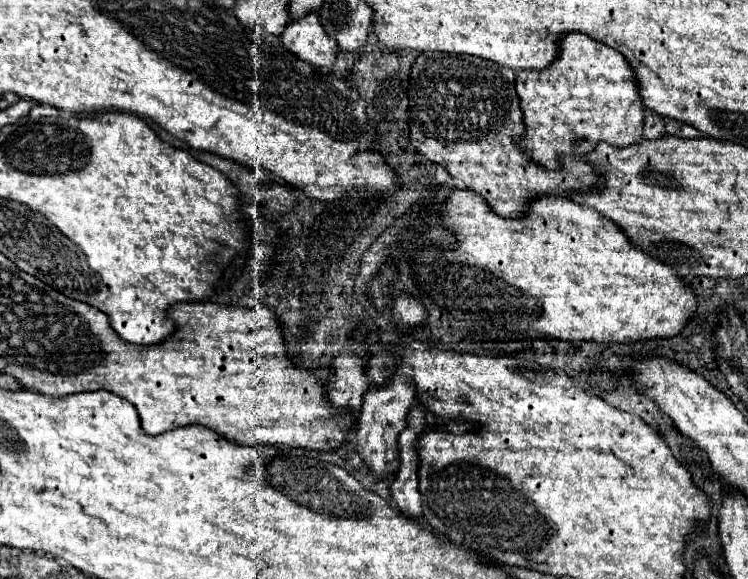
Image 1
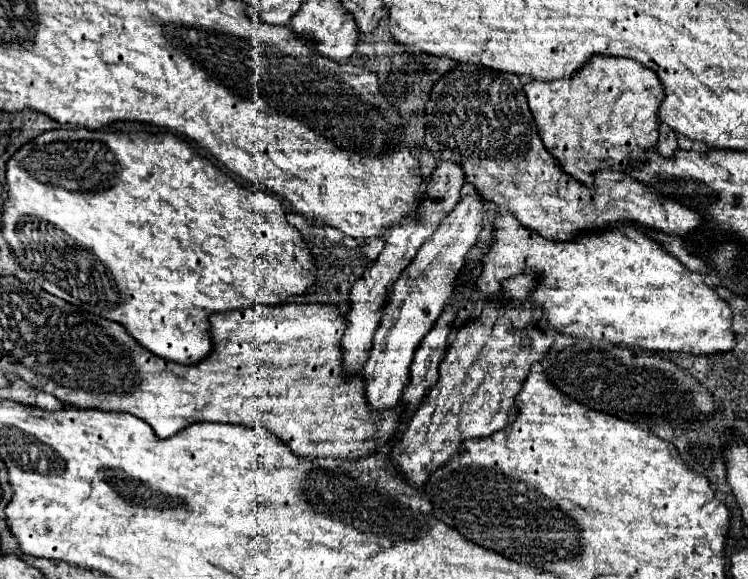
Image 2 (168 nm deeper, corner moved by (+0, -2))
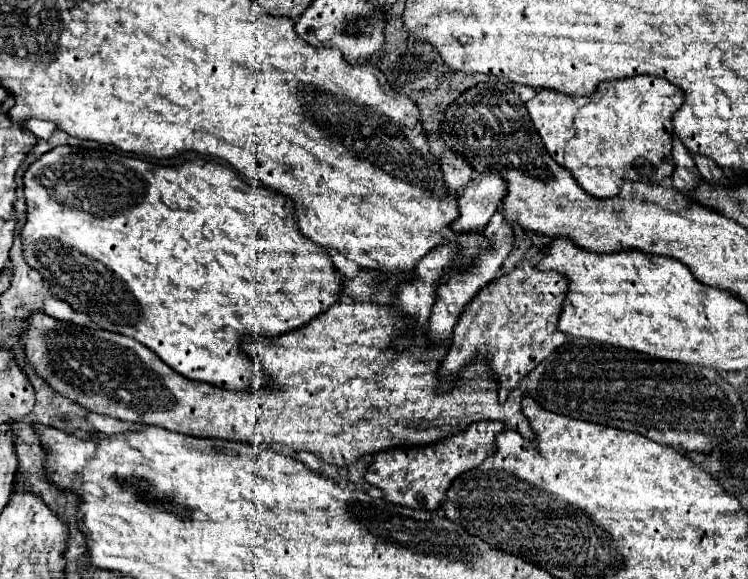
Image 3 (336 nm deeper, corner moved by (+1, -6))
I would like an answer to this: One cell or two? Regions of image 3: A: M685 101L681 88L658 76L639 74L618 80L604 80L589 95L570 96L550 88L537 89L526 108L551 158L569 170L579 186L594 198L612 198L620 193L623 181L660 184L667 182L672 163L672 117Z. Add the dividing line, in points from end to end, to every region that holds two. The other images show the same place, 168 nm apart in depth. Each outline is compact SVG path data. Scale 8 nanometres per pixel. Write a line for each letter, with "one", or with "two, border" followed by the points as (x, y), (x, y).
A: one

